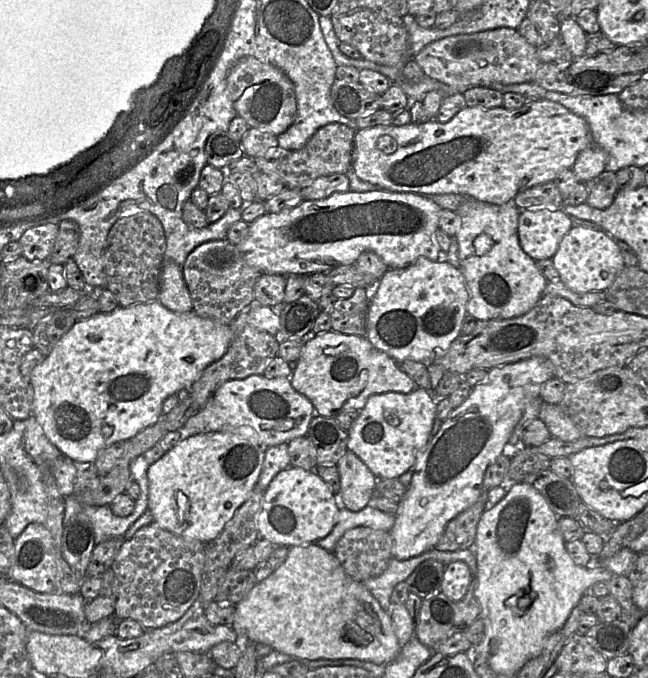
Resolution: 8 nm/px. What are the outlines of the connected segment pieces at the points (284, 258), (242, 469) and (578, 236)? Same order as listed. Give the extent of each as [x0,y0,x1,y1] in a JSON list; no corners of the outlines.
[[236,190,443,274],[147,432,265,541],[551,224,625,293]]

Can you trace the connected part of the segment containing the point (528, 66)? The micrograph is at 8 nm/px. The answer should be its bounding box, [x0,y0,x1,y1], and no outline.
[414,27,541,91]

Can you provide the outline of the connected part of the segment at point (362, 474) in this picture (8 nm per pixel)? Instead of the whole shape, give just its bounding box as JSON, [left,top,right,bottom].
[337,450,378,511]

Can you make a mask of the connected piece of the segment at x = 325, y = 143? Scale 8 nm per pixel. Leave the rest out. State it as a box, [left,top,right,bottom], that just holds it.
[252,123,356,189]

